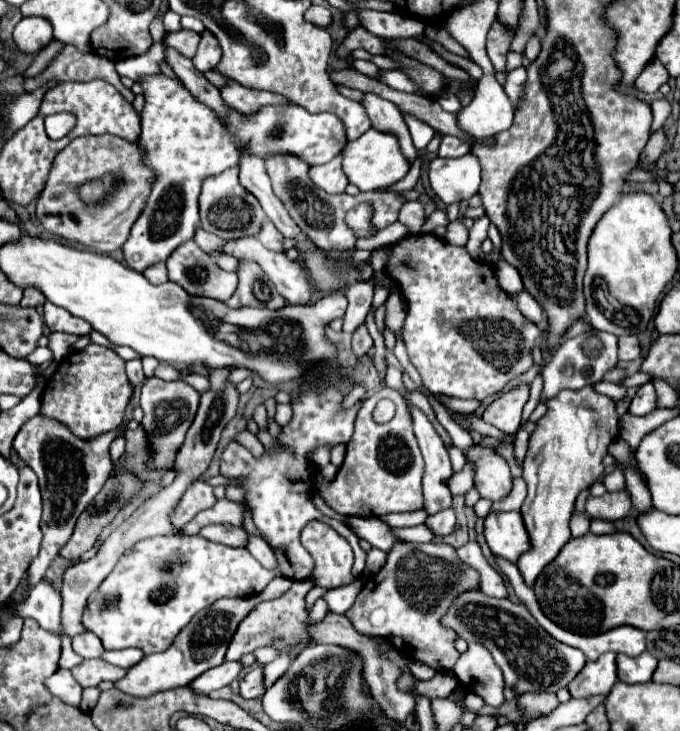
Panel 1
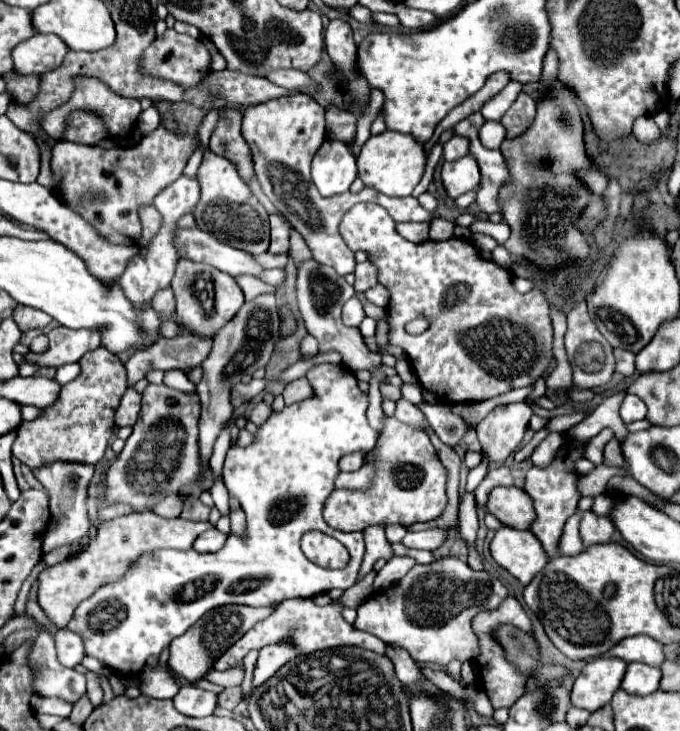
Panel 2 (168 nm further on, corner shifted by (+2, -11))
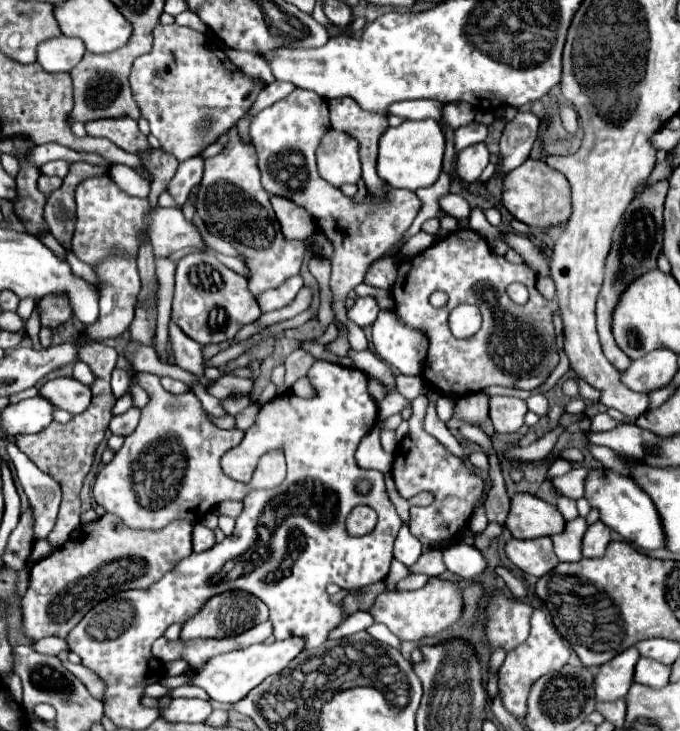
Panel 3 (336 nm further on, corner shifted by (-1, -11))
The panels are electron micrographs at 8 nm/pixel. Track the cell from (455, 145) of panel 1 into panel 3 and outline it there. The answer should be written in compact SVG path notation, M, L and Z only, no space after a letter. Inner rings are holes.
M472 121L470 125L464 125L464 127L454 131L454 149L462 151L466 147L482 143L486 139L486 133L488 133L486 125L480 125L480 123Z

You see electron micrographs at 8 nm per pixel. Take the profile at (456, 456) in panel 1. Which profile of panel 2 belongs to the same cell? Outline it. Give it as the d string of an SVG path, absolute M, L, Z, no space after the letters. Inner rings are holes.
M404 383L401 391L402 396L415 405L419 405L423 402L422 387L419 383Z

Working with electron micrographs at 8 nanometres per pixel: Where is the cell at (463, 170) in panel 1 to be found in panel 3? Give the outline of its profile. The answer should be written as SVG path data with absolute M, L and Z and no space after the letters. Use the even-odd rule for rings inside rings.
M478 143L474 147L466 147L456 155L456 175L462 183L474 183L480 179L484 167L488 165L488 149L484 143Z

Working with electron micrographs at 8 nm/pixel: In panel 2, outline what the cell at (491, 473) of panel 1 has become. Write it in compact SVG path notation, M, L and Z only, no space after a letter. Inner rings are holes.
M495 487L487 501L487 511L493 513L503 525L513 529L529 529L535 521L531 497L519 487Z

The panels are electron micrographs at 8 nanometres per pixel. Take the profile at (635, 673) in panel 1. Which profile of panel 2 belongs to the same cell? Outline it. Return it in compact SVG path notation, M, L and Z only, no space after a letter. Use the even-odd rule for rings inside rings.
M629 663L625 679L621 687L631 695L649 695L659 689L661 669L643 665L643 663Z

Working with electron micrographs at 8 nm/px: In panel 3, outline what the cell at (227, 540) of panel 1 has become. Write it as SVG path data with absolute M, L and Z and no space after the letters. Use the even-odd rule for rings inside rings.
M198 523L194 527L194 533L192 533L192 545L194 545L194 551L206 551L210 547L216 545L216 539L214 539L214 531L208 529L206 525Z

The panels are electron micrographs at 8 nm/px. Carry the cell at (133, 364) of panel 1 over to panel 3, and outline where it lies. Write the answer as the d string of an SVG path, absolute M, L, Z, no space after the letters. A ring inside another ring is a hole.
M132 407L132 409L128 409L126 413L116 415L116 417L110 421L110 431L112 431L114 435L124 435L124 437L126 437L126 435L130 435L130 433L136 429L138 421L140 421L140 409Z

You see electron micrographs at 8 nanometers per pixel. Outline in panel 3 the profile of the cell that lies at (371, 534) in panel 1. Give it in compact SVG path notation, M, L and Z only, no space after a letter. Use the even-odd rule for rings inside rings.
M456 543L456 545L450 545L448 549L444 549L442 555L444 555L446 569L466 581L476 579L486 569L486 561L476 547Z

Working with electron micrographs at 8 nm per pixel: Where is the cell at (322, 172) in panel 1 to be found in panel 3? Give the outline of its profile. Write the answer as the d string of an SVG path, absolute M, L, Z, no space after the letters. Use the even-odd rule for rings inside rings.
M328 129L316 151L316 161L320 177L334 187L342 187L344 183L358 183L360 179L358 143L346 133Z

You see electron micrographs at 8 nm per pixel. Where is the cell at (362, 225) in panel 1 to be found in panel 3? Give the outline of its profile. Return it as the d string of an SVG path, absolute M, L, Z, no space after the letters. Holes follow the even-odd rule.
M458 229L432 243L410 261L402 261L392 287L396 301L394 311L404 325L428 337L430 347L424 365L426 383L434 391L454 397L478 393L490 385L530 391L544 383L560 361L552 325L552 317L558 313L558 301L542 297L534 283L536 275L526 265L514 265L494 255L486 239L472 229ZM514 281L528 287L530 299L526 305L516 305L506 295L506 287ZM434 291L448 293L448 305L434 309L428 303ZM460 303L476 305L482 313L480 331L468 339L456 339L448 329L448 313Z

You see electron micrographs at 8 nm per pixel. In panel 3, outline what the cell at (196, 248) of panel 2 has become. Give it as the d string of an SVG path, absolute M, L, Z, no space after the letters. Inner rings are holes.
M110 175L90 177L82 181L76 187L76 231L72 239L72 251L78 259L82 259L88 265L98 263L98 259L104 259L108 253L114 251L138 251L138 235L142 231L148 231L150 243L154 247L156 257L168 257L174 253L184 251L212 251L212 247L204 241L200 235L200 229L194 221L188 221L182 211L178 209L156 209L150 213L148 199L138 199L126 195Z

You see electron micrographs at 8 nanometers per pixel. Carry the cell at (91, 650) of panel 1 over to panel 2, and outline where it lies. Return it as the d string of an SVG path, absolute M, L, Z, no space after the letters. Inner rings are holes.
M59 629L53 635L53 639L57 657L65 667L75 667L81 663L81 659L85 657L85 649L83 649L83 639L79 635L75 635L69 629Z

